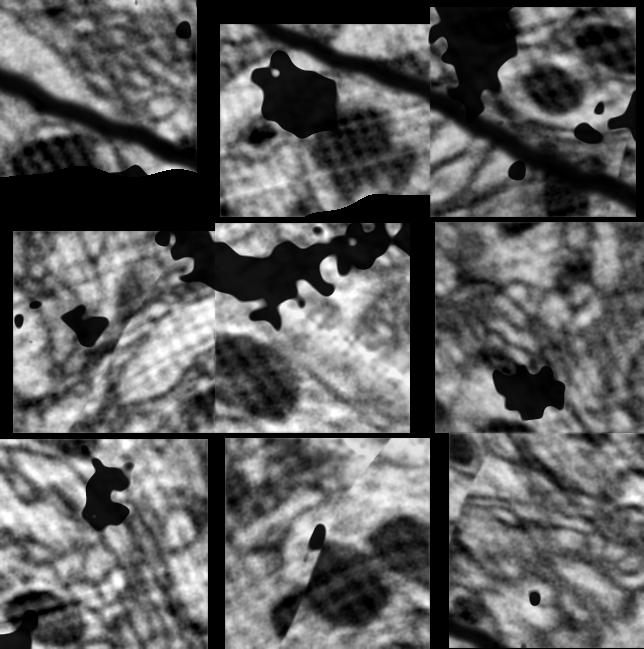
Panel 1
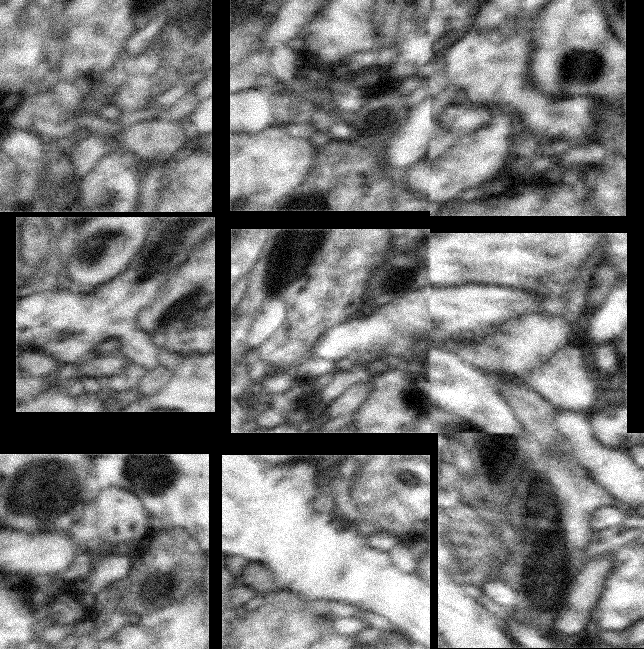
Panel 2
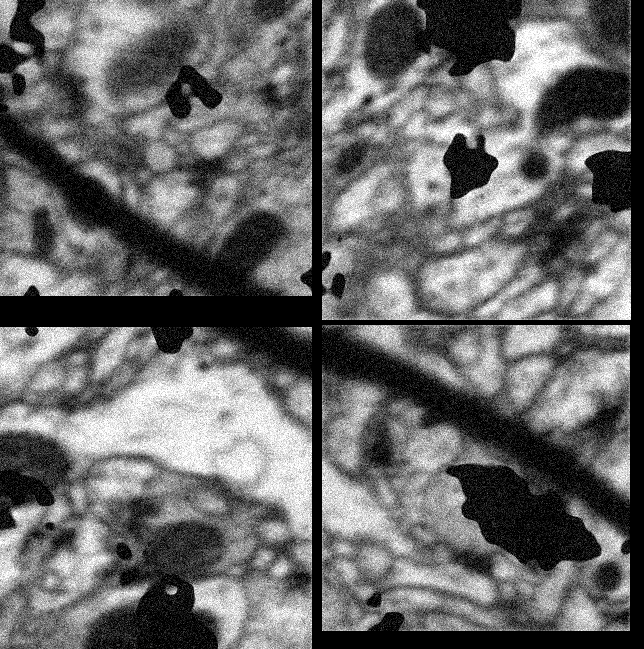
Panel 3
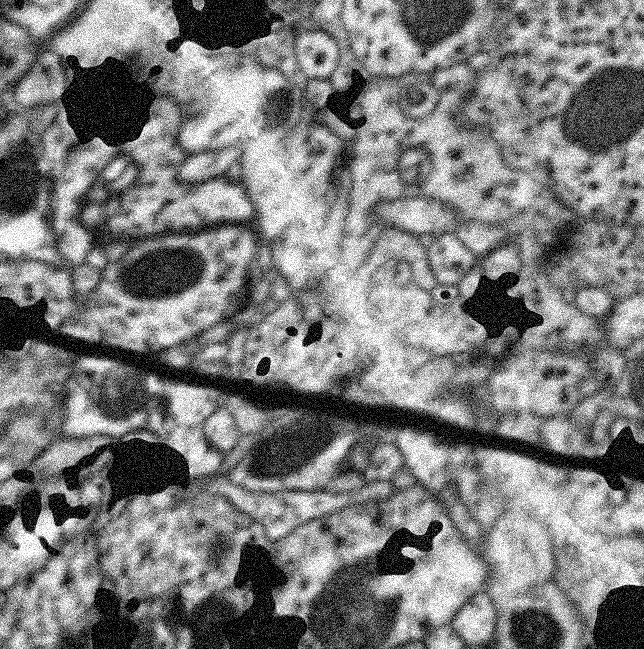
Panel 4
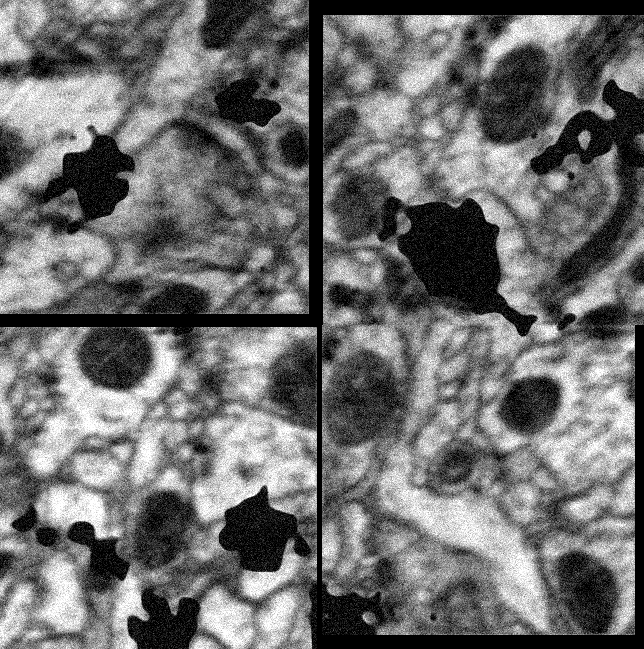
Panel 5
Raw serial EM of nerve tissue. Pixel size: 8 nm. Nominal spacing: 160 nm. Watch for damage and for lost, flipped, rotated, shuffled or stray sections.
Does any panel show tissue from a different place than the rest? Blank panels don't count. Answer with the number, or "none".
4

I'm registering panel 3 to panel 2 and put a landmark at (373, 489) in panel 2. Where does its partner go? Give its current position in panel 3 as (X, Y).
(390, 439)

